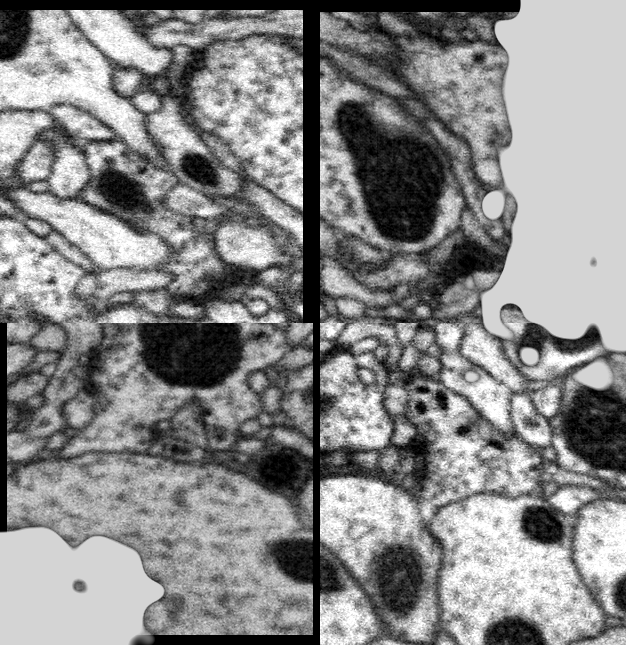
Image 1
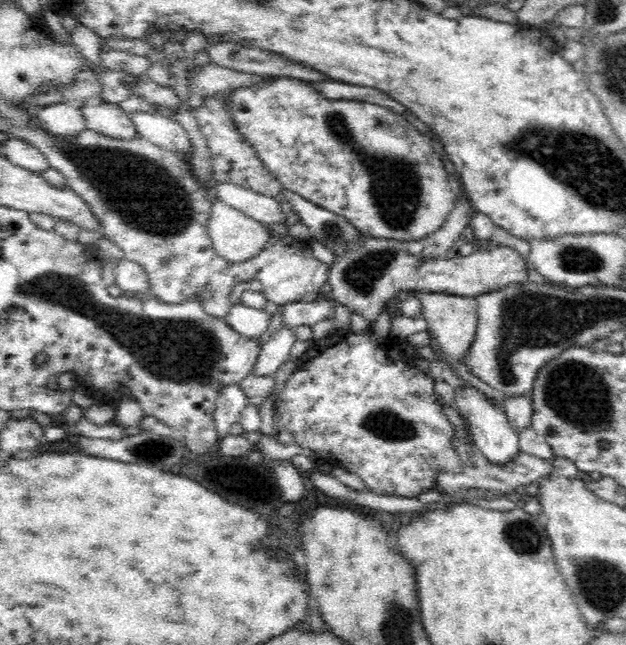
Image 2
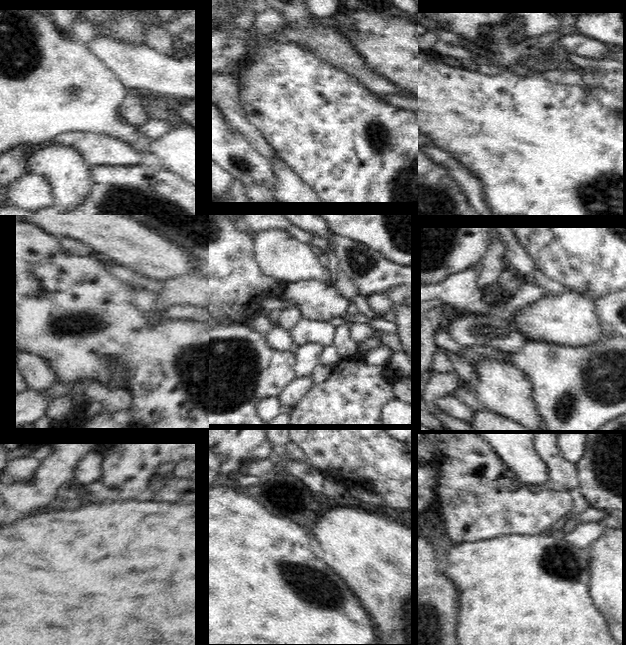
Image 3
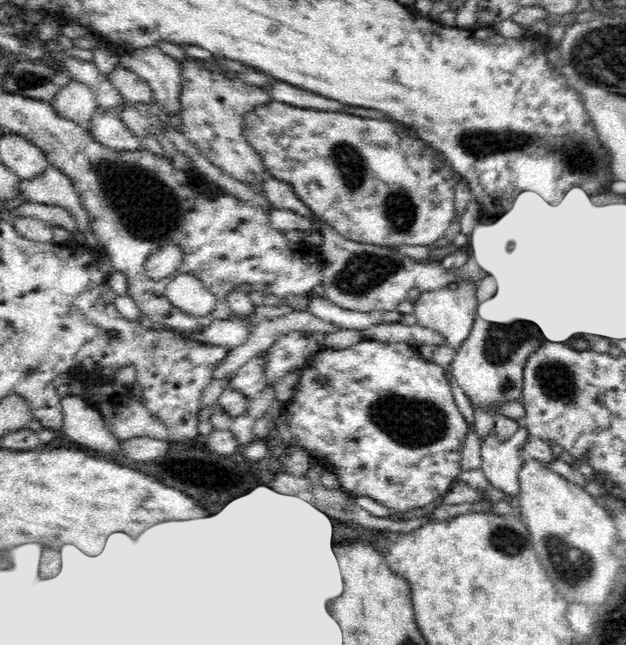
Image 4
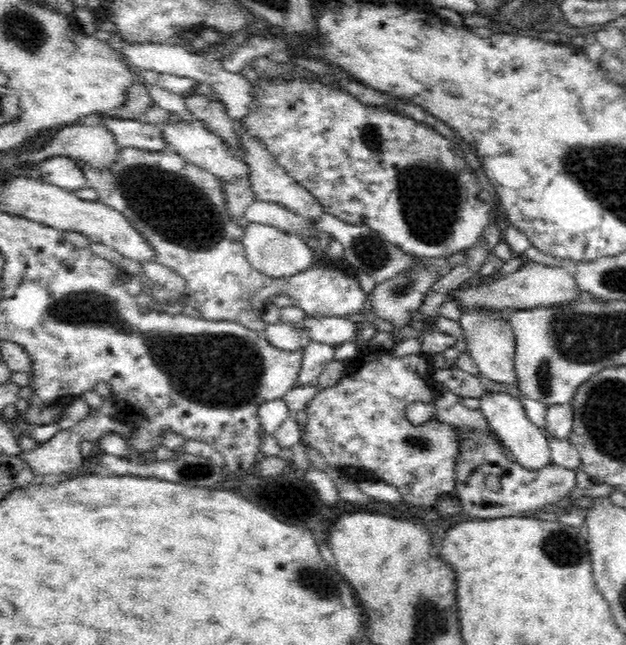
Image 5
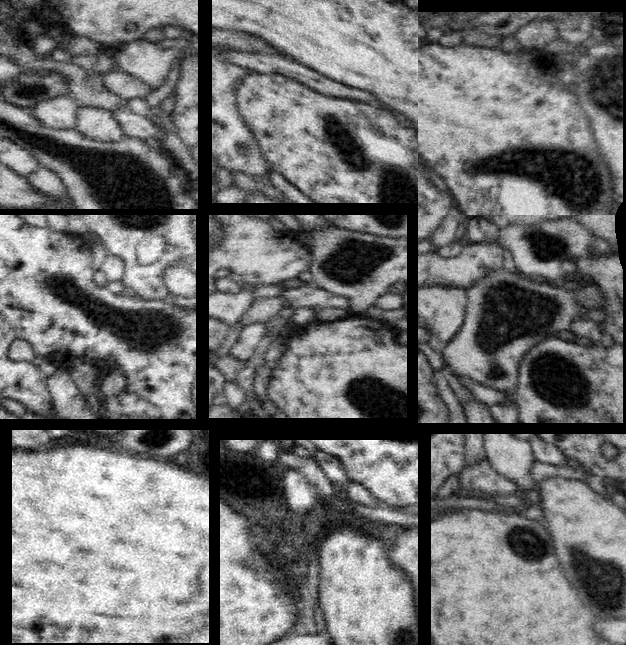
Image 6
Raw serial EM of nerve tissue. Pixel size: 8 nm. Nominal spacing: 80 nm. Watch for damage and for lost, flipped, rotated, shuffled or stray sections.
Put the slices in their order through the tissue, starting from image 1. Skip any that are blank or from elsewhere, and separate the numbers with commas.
1, 3, 5, 2, 6, 4

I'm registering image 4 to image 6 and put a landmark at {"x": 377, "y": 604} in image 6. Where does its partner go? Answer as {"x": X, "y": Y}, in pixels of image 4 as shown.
{"x": 382, "y": 599}

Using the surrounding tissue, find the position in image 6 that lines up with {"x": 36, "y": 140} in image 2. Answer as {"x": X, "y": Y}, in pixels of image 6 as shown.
{"x": 27, "y": 140}

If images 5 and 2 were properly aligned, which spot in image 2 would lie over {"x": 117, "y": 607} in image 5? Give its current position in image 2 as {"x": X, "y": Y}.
{"x": 83, "y": 590}

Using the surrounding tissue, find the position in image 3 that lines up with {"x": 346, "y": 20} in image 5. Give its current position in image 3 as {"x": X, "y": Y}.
{"x": 352, "y": 19}

